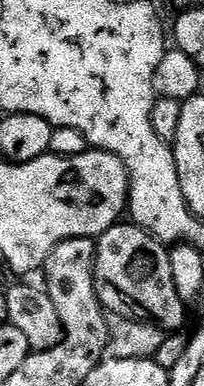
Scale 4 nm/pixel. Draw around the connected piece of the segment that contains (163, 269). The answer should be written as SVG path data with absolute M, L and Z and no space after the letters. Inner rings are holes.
M132 224L112 226L96 239L96 243L94 291L102 307L108 313L118 314L127 320L149 322L163 332L180 331L187 308L176 294L171 278L169 250L146 230Z

